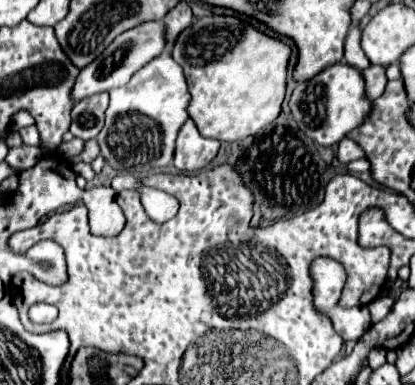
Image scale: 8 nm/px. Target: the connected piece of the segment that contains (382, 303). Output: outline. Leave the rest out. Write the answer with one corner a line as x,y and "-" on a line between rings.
386,296
386,298
378,298
378,300
370,302
368,308
370,308
370,314
372,314
372,324
378,324
380,320
384,320
384,316
390,312
392,304
394,304
394,300
392,300
390,296

